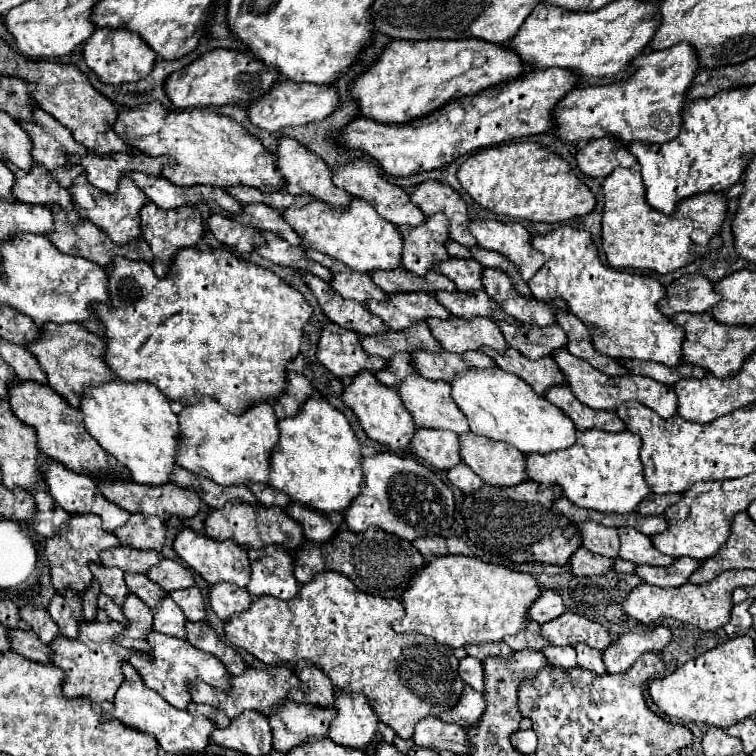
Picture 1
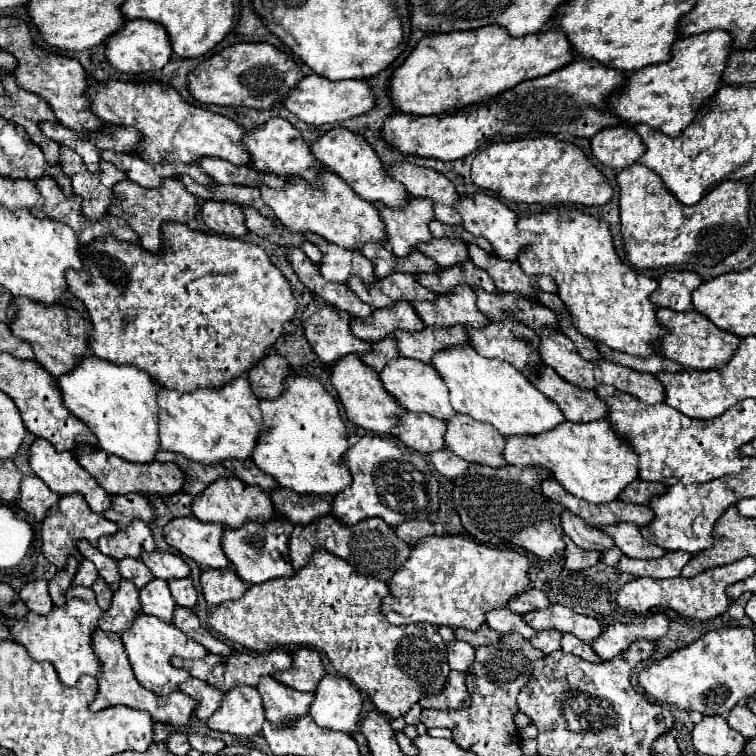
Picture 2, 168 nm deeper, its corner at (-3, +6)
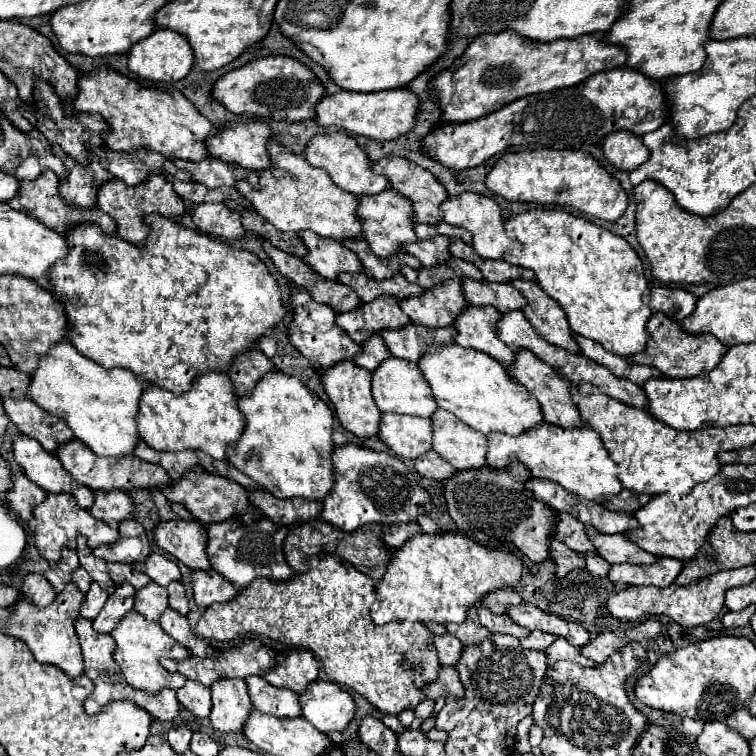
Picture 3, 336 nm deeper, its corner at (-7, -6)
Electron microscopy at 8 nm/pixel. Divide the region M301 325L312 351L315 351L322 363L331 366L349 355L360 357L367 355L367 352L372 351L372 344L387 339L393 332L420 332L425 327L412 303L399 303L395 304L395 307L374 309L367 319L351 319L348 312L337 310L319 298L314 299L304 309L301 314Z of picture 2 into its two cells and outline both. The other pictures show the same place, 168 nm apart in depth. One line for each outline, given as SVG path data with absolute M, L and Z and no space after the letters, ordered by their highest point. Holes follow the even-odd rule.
M319 298L304 309L301 314L301 325L304 329L304 336L308 340L312 351L315 351L320 361L326 365L333 366L338 360L349 355L364 356L372 351L372 344L355 338L351 330L351 317L348 312L337 310L329 306Z
M412 303L374 309L367 319L351 319L352 335L371 344L387 339L396 331L420 332L424 327Z

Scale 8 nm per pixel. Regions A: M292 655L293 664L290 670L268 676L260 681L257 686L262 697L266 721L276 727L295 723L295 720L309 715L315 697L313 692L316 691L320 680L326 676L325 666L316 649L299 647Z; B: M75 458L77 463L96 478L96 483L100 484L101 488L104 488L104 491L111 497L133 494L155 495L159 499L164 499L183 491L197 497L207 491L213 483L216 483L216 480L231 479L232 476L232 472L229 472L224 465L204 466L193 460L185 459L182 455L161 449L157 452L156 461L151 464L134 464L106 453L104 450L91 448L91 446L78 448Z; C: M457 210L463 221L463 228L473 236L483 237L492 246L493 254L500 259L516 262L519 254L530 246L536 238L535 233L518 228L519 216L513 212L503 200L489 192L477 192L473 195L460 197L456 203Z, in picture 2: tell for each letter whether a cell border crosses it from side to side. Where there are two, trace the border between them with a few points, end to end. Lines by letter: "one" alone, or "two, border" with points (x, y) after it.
A: two, border (273, 676), (286, 686), (312, 693)
B: two, border (156, 461), (173, 462), (179, 468), (184, 474), (183, 490)
C: one

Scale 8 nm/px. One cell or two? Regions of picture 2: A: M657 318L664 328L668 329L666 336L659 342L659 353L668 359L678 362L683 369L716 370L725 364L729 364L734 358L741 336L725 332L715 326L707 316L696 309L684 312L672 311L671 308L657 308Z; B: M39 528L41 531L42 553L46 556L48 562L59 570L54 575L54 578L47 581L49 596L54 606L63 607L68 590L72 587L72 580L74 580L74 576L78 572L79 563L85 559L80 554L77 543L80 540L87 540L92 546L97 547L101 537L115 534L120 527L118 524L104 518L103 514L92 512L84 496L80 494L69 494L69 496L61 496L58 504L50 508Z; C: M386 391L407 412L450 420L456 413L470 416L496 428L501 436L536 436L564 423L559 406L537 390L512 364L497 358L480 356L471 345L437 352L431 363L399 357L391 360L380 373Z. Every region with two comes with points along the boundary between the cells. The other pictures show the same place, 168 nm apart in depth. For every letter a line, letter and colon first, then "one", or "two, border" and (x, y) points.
A: one
B: two, border (79, 562), (72, 556), (65, 566), (59, 570)
C: two, border (431, 363), (444, 382), (448, 391), (449, 403), (456, 412)

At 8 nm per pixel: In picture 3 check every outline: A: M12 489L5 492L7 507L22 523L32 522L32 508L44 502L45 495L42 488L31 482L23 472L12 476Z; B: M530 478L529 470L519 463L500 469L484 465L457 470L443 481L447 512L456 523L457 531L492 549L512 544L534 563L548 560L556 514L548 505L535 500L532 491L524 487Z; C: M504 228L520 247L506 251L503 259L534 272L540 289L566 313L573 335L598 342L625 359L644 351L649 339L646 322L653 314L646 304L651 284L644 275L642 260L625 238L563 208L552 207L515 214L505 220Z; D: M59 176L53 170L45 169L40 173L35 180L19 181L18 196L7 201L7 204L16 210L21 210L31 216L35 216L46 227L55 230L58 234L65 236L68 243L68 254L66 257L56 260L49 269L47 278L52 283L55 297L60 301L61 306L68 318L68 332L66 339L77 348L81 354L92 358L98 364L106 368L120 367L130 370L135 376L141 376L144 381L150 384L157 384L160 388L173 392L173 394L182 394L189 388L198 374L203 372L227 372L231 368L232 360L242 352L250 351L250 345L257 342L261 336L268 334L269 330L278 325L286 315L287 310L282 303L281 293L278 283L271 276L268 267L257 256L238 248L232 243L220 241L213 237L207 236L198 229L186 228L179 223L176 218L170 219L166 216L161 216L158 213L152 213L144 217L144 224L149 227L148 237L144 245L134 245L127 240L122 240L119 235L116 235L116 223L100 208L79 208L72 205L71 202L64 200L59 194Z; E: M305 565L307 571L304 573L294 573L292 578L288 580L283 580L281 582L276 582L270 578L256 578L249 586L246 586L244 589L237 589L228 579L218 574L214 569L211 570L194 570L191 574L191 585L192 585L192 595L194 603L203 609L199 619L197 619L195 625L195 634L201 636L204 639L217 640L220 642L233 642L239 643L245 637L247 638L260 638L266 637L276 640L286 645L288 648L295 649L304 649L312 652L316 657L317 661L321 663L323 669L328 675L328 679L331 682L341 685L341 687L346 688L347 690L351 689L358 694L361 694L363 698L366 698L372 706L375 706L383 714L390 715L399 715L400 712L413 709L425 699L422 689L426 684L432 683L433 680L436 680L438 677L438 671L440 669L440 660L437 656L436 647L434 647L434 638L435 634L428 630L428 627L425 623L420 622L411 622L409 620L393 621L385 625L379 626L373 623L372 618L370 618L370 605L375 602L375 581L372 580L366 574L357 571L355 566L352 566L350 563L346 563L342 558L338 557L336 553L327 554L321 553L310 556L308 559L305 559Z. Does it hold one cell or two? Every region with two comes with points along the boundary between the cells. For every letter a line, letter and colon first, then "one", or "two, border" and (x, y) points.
A: one
B: one
C: one
D: two, border (65, 235), (65, 232), (73, 224), (79, 222), (95, 223), (106, 233), (115, 235)
E: two, border (238, 589), (231, 599), (225, 602), (214, 602), (203, 609)

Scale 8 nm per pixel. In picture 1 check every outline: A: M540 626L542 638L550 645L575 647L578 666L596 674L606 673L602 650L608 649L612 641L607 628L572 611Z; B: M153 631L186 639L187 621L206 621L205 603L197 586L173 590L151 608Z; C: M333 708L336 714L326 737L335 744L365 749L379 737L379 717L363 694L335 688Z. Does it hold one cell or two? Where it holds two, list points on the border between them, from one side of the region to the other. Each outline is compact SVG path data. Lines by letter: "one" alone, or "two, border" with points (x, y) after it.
A: two, border (574, 646), (581, 642), (601, 651)
B: two, border (167, 595), (178, 605), (187, 620)
C: one

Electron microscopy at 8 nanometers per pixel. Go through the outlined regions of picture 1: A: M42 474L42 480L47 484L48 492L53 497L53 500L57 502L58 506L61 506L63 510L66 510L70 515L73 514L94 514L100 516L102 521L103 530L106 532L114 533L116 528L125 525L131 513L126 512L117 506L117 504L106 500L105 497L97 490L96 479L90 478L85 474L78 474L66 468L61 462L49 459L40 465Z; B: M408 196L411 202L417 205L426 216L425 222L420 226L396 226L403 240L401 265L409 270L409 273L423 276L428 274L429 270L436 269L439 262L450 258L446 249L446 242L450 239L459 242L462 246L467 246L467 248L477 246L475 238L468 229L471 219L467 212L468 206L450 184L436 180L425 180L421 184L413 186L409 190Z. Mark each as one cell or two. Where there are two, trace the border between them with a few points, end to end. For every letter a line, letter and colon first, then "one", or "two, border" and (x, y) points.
A: one
B: two, border (426, 217), (432, 213), (440, 212), (448, 222), (447, 233), (450, 238)

